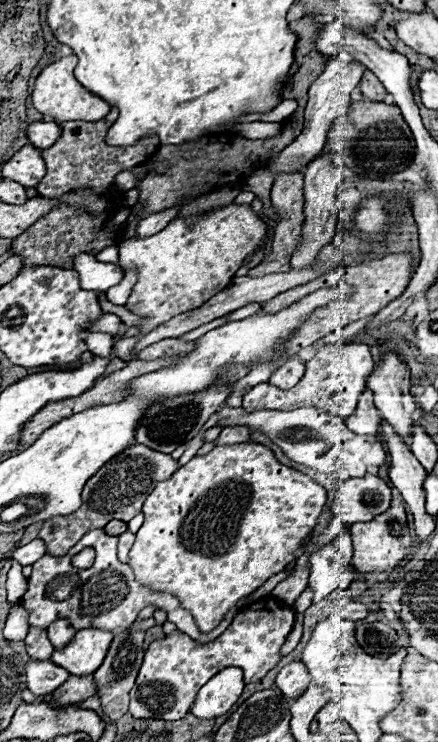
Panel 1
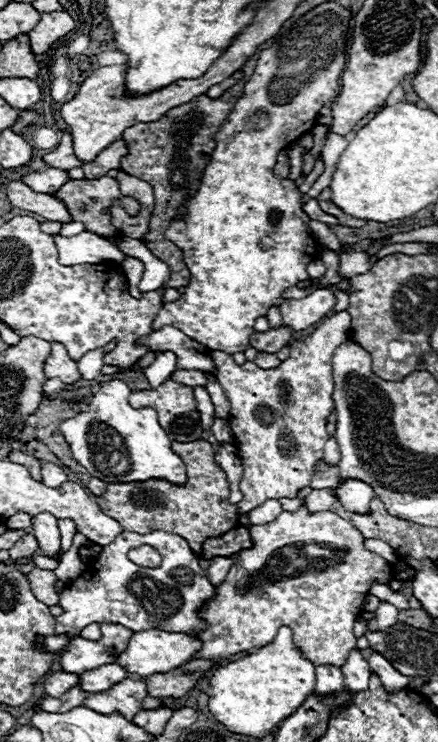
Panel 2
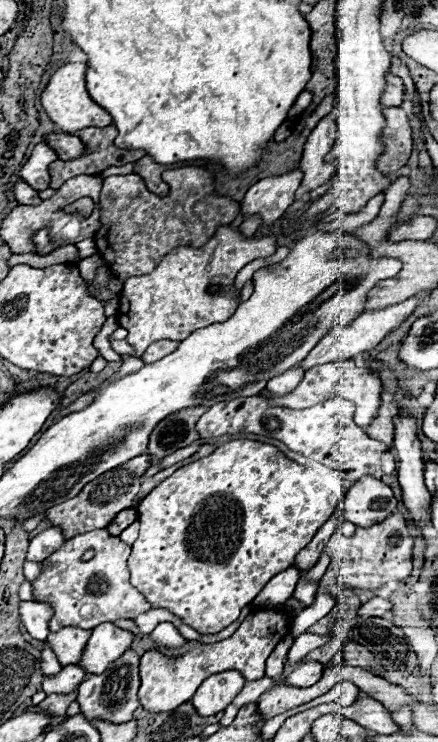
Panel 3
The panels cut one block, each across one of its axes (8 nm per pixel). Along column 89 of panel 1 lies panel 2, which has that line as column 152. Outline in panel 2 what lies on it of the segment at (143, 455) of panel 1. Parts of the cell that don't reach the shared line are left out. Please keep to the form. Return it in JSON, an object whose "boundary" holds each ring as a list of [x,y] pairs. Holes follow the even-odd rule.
{"boundary":[[[206,440],[196,442],[172,442],[172,450],[180,454],[186,464],[188,484],[184,488],[172,488],[168,482],[132,482],[132,484],[108,484],[106,492],[98,496],[98,506],[110,518],[116,518],[128,532],[148,534],[152,530],[164,530],[184,538],[196,556],[202,554],[206,538],[214,538],[232,530],[238,524],[236,506],[228,502],[228,480],[214,462],[214,448]]]}

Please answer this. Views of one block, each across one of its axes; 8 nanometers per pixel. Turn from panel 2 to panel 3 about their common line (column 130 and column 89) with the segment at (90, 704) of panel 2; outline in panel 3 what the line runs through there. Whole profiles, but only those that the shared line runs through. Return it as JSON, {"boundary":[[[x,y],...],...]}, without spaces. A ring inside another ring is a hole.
{"boundary":[[[130,648],[126,654],[122,654],[116,662],[112,662],[104,674],[94,674],[88,680],[84,680],[78,688],[76,702],[80,704],[82,714],[90,720],[108,720],[114,724],[124,724],[132,720],[132,712],[140,706],[138,704],[138,686],[140,686],[140,674],[138,674],[140,656]]]}

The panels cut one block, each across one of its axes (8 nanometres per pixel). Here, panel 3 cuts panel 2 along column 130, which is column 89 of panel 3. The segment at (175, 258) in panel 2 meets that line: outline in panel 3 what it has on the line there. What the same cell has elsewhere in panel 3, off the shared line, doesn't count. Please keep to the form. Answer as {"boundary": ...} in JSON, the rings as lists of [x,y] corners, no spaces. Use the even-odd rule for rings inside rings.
{"boundary":[[[106,126],[102,130],[80,130],[78,138],[82,138],[86,146],[86,154],[72,158],[70,162],[54,160],[50,164],[50,188],[58,190],[62,182],[78,174],[96,176],[112,166],[122,166],[128,162],[136,162],[144,156],[144,150],[122,150],[114,146],[118,130],[114,126]]]}

